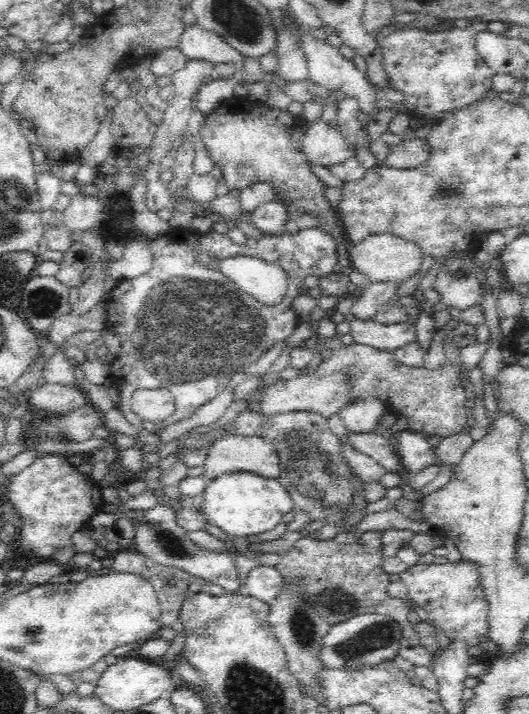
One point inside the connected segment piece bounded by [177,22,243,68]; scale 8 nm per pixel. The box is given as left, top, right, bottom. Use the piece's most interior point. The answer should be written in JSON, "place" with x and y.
{"place":[195,43]}

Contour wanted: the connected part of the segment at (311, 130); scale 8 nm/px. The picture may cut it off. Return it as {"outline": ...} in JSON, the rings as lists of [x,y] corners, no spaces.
{"outline":[[[322,119],[310,123],[301,152],[307,157],[307,161],[326,169],[340,165],[355,156],[347,139],[335,124],[326,124]]]}

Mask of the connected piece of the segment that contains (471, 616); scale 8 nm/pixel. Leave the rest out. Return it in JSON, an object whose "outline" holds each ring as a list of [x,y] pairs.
{"outline":[[[471,560],[444,564],[417,564],[400,574],[408,589],[408,599],[430,615],[428,622],[450,640],[460,640],[467,648],[490,638],[488,601],[480,587],[480,572]]]}

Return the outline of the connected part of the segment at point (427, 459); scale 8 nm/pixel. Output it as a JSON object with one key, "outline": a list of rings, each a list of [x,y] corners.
{"outline":[[[412,430],[400,431],[396,434],[395,444],[400,462],[410,476],[415,476],[423,468],[435,464],[435,449],[432,449],[431,441]]]}

